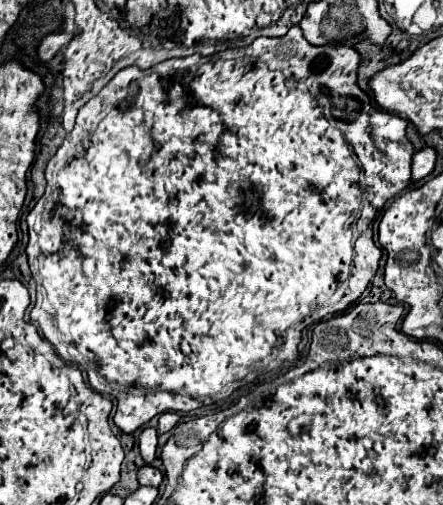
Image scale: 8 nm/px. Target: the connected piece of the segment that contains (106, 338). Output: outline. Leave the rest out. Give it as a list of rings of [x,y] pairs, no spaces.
[[[293,26],[283,38],[257,38],[247,48],[251,48],[247,58],[241,56],[241,48],[231,48],[227,54],[209,58],[199,54],[169,58],[149,70],[137,66],[119,70],[109,84],[79,110],[73,132],[67,134],[45,168],[47,190],[27,216],[27,257],[31,274],[37,280],[37,304],[31,310],[31,320],[39,324],[43,336],[67,364],[75,364],[87,372],[95,392],[119,400],[119,412],[115,412],[113,422],[127,434],[133,434],[157,414],[169,410],[190,412],[222,401],[241,386],[254,382],[259,375],[279,368],[286,359],[295,360],[301,330],[327,314],[347,310],[375,276],[381,250],[373,242],[373,220],[389,200],[405,192],[411,184],[415,148],[407,138],[407,120],[375,108],[369,94],[359,88],[357,70],[361,54],[355,48],[313,46],[303,38],[299,26]]]

